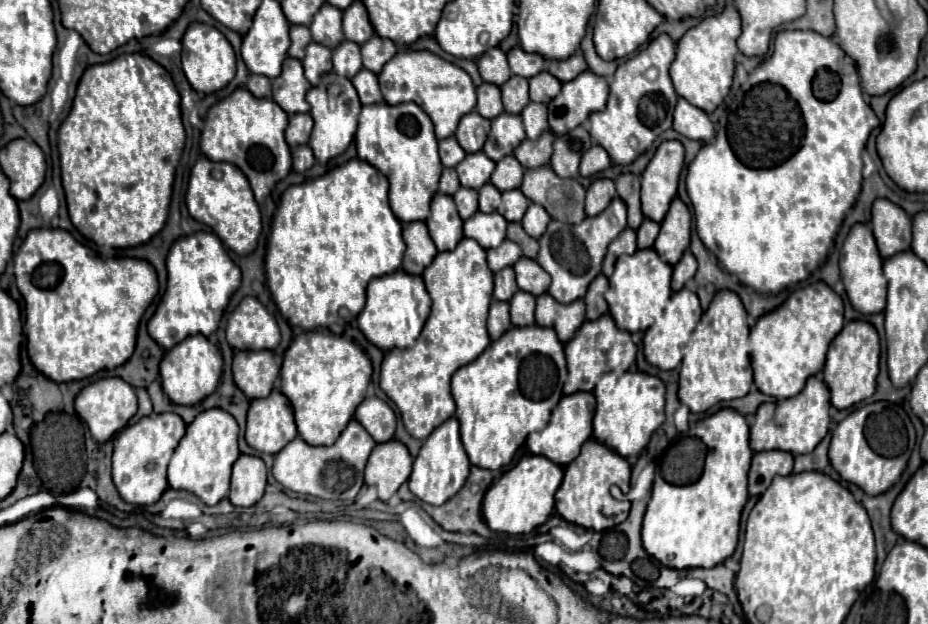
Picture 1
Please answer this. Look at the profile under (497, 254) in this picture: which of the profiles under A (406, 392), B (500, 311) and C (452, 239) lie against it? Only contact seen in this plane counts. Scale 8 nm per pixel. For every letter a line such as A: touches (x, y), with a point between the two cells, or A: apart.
A: touches (487, 263)
B: apart
C: apart

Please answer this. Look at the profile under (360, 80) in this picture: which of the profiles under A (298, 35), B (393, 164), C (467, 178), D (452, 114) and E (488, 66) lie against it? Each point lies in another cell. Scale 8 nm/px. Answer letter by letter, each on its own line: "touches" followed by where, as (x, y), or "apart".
A: apart
B: touches (373, 103)
C: apart
D: touches (380, 88)
E: apart

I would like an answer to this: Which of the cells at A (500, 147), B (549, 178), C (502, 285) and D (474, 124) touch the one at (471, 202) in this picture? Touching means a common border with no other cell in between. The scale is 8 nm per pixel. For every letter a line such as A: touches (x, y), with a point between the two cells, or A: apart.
A: apart
B: apart
C: apart
D: apart

